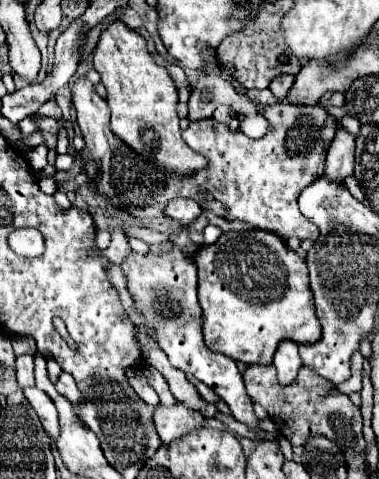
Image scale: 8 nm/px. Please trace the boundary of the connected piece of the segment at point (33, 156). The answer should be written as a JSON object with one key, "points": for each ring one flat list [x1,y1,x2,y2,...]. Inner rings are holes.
{"points":[[38,145,38,147,32,147,30,151,28,151,28,163,32,165,32,169,36,169,36,171,40,171,40,169,44,169,46,167,46,153,48,153,48,149,46,149,46,145]]}

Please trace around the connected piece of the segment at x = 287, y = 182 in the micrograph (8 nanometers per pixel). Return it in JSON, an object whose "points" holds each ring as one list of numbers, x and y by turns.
{"points":[[82,77,72,93,78,125,86,143,80,157,98,165,96,191,114,207,124,209,132,217,164,219,166,203,176,197,190,197,194,201,218,199,228,207,228,217,224,217,228,221,246,221,256,229,276,233,282,239,298,237,302,241,318,237,314,223,298,209,298,195,324,173,326,149,336,133,336,119,320,105,276,103,262,107,262,113,270,121,270,131,262,139,250,139,240,129,230,131,228,125,218,123,216,119,194,121,184,131,184,141,190,149,204,155,208,163,192,175,176,175,162,167,162,163,140,157,110,131,108,103,98,97,90,81]]}

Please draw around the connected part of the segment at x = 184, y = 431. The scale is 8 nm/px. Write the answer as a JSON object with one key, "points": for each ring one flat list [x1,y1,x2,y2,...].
{"points":[[158,405,156,419,158,419,156,431,158,431,164,445,170,445,172,441,178,441,184,435,188,435,190,431,200,429,204,425,202,415,198,415,196,411,190,411,182,405,176,405,176,407]]}

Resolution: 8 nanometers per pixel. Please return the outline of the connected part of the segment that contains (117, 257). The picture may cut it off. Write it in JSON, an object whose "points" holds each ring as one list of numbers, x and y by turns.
{"points":[[120,227,110,229,110,233,112,233,112,243,110,243,110,247,108,247,104,253,106,253,106,257,108,257,114,265,122,265,122,263,128,259,126,255,132,253,132,249,130,249,128,239,124,237,124,233,122,233]]}

